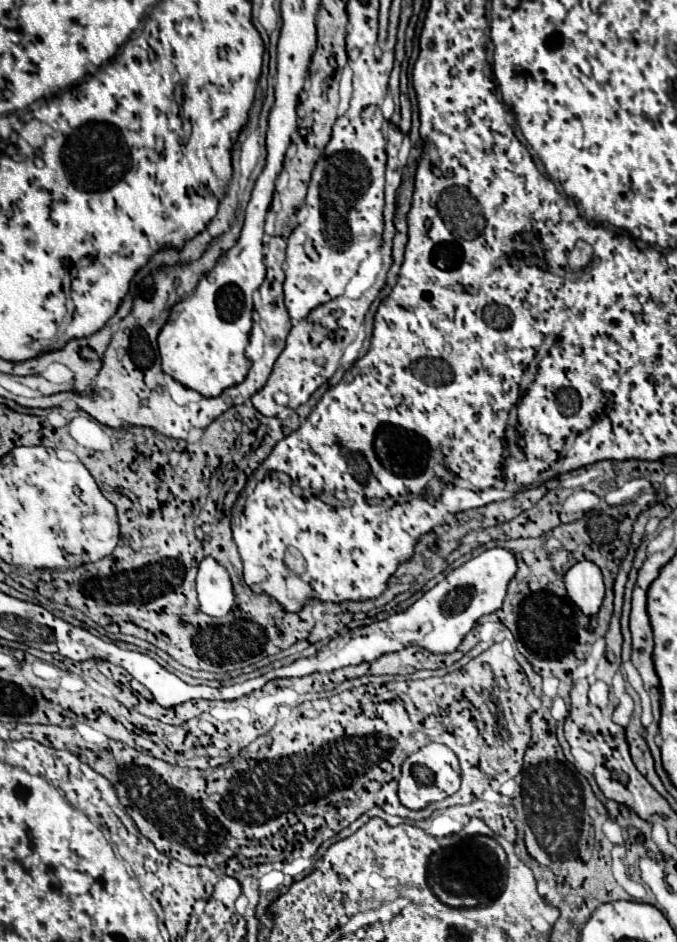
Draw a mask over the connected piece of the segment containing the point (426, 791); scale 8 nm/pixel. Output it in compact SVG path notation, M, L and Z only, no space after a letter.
M428 744L418 752L410 754L402 764L402 778L398 786L400 802L410 810L420 810L430 802L440 802L460 788L460 766L456 754L444 744Z

